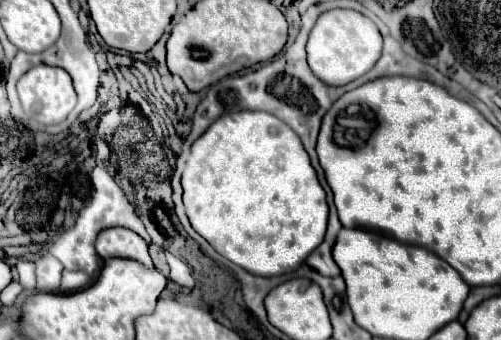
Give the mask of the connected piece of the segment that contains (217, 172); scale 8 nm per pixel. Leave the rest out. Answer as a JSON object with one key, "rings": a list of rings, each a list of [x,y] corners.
{"rings":[[[234,111],[216,119],[204,135],[192,143],[182,173],[182,201],[196,233],[200,233],[222,257],[252,275],[274,277],[296,271],[324,241],[328,203],[318,183],[310,157],[300,137],[278,117],[266,111]]]}

